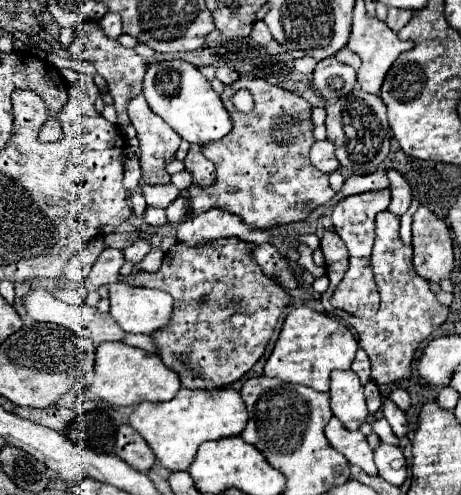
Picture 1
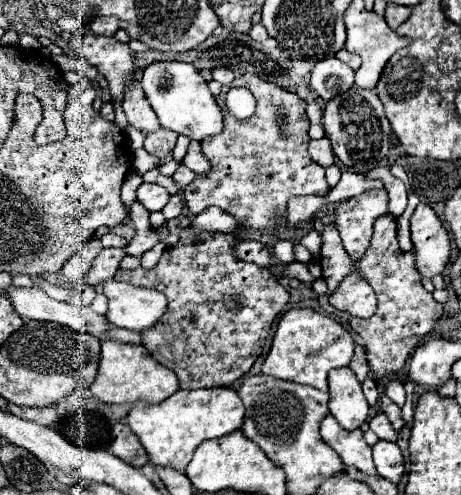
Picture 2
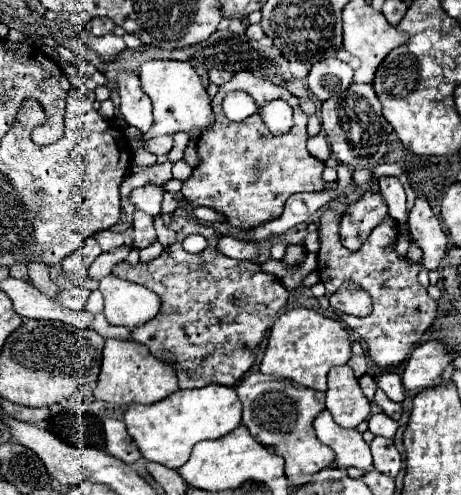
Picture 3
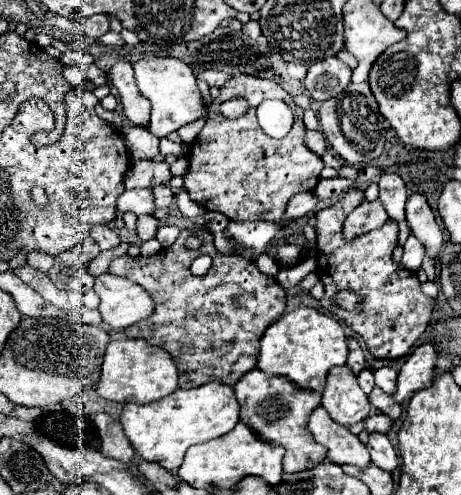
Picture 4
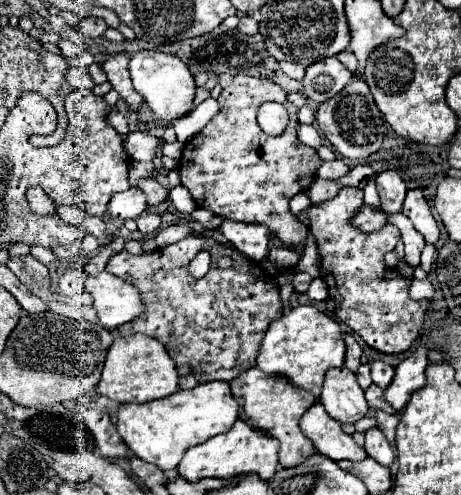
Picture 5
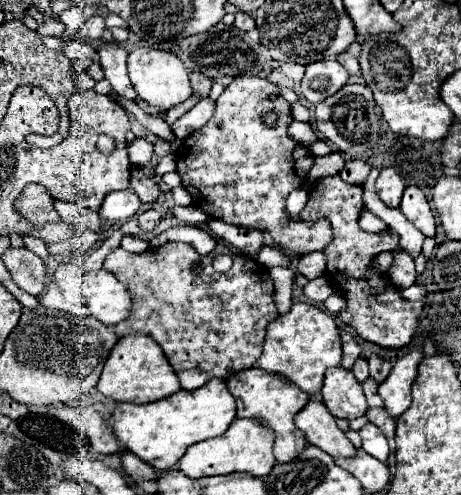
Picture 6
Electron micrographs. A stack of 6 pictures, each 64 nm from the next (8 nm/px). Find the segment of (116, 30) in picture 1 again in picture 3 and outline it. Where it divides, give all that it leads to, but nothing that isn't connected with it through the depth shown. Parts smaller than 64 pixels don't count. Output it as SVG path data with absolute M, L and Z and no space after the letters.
M98 16L98 18L92 18L92 20L88 22L88 28L90 28L90 32L92 32L94 36L104 36L104 34L112 32L114 22L108 20L108 18L104 18L104 16Z

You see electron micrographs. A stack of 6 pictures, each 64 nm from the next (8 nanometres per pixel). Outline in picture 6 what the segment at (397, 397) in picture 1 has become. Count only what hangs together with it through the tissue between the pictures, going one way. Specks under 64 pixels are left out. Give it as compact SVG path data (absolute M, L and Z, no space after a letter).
M370 354L368 364L370 364L370 376L372 376L376 382L384 380L384 376L388 376L388 372L390 372L390 368L392 368L392 364L390 364L388 360L384 360L382 356L378 356L378 354Z

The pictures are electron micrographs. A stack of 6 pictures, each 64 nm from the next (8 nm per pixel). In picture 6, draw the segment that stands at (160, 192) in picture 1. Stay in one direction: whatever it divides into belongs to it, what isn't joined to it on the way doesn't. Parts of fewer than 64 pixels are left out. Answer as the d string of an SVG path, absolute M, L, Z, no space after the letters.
M120 190L120 192L110 192L100 208L98 208L98 216L106 222L114 222L114 224L124 224L126 220L130 220L132 216L136 216L138 208L140 208L140 200L132 190Z

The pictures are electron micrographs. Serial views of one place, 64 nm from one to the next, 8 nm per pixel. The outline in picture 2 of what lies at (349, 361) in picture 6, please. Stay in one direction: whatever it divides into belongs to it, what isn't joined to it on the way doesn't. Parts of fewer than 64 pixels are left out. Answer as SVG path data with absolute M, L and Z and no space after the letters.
M356 346L356 352L354 352L354 358L350 362L350 368L354 370L354 374L358 376L358 380L362 382L368 374L368 362L366 362L366 354L364 354L364 348L362 346Z

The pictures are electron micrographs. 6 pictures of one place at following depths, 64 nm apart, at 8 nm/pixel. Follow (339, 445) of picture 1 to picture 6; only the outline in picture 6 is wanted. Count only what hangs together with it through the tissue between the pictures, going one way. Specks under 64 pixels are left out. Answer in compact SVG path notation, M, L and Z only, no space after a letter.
M310 400L296 416L294 426L302 430L308 444L318 446L330 456L354 456L356 448L352 442L344 436L344 432L336 426L334 416L328 412L328 408L318 402Z

